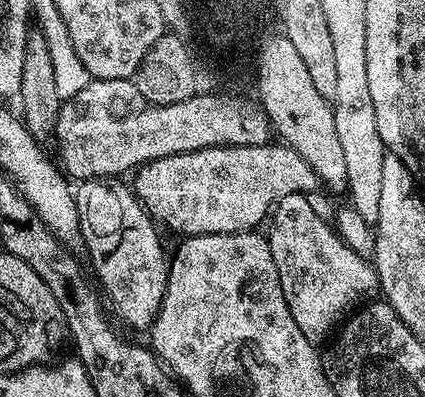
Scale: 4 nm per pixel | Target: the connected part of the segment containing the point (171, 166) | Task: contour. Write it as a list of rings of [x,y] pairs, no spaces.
[[[285,144],[274,145],[213,146],[157,158],[133,171],[132,189],[155,223],[182,234],[178,236],[254,230],[284,196],[310,196],[320,186],[304,156]]]

